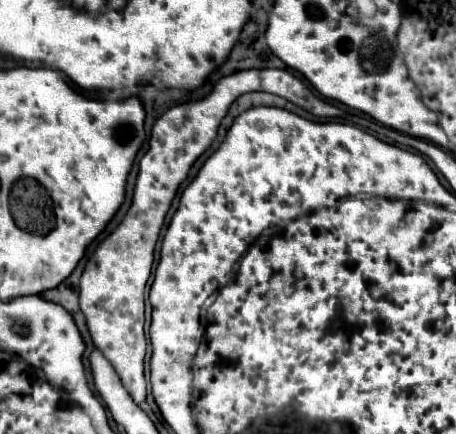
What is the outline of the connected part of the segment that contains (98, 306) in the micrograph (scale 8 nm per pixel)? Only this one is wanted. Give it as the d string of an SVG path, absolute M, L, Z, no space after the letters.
M247 69L233 73L229 77L223 77L215 89L201 101L177 105L169 109L165 115L161 115L151 131L149 137L149 149L139 161L139 175L135 183L133 203L123 217L123 221L117 225L117 229L107 235L95 253L89 257L85 271L81 275L81 293L79 293L79 307L87 319L89 333L93 337L93 343L97 349L103 351L103 355L113 363L115 371L119 373L125 389L131 393L135 403L145 401L145 351L147 341L143 335L145 325L145 285L151 275L153 265L153 251L155 243L159 239L165 215L177 195L179 185L187 179L191 165L211 147L211 143L217 137L217 129L227 115L231 103L249 91L267 91L279 97L289 99L291 103L303 107L305 111L317 115L317 117L342 117L341 111L321 99L311 85L293 75L287 69Z

